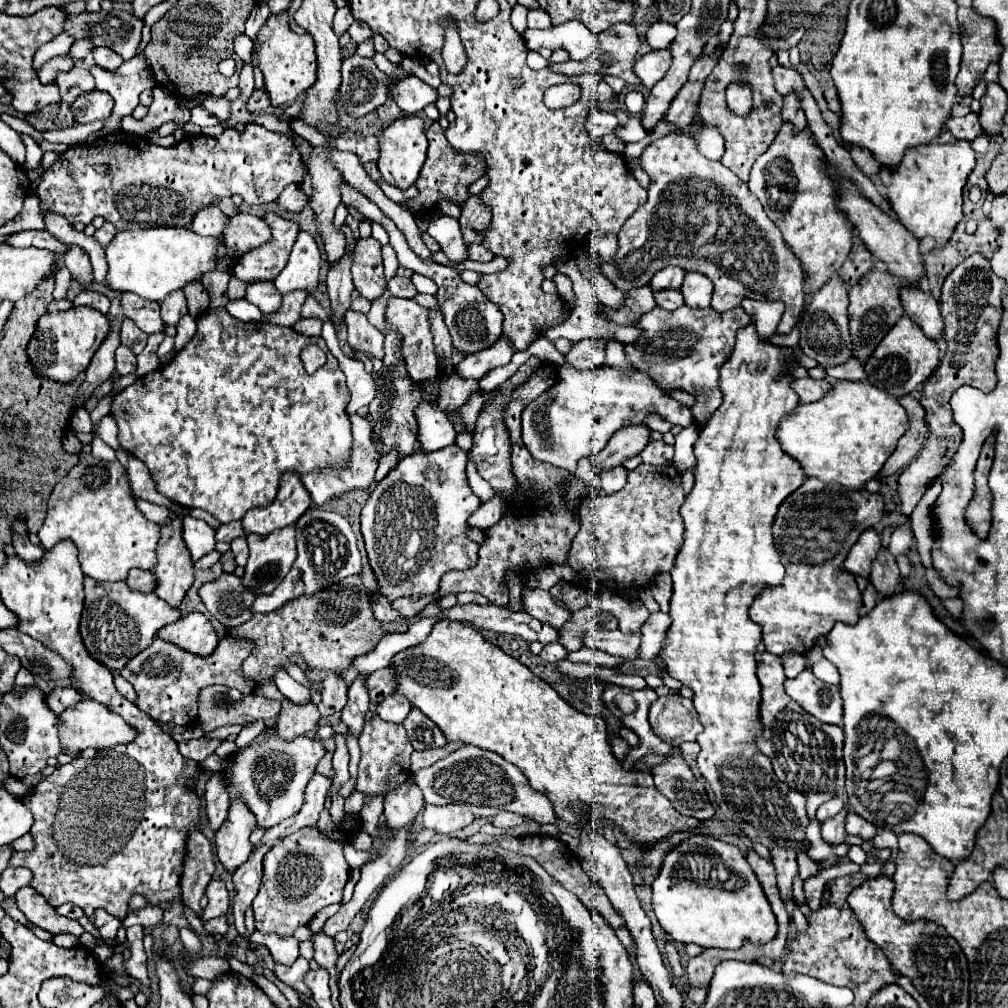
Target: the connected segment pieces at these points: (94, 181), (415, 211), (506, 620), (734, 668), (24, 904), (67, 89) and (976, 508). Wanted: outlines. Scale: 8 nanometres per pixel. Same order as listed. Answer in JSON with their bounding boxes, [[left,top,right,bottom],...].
[[36,123,306,229],[404,121,482,217],[394,601,558,645],[660,323,804,847],[14,887,84,937],[54,52,96,103],[966,439,994,539]]

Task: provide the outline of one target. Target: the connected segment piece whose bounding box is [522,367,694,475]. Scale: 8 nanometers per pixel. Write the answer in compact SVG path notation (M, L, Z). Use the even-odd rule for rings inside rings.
M562 367L558 383L522 411L522 439L536 461L550 463L574 475L578 461L600 453L614 431L630 423L644 423L644 411L650 403L672 425L688 427L694 423L692 411L686 405L670 399L650 377L636 369L630 375L622 375L612 367L598 367L594 371L570 371Z

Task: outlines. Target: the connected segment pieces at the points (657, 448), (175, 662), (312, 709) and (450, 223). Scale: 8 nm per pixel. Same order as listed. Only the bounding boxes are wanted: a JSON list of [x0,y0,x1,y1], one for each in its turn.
[[640,441,674,467],[120,637,254,725],[266,701,320,741],[428,215,466,263]]

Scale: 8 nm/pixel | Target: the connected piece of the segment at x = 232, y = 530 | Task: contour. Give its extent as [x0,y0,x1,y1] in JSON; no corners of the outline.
[216,521,246,543]

